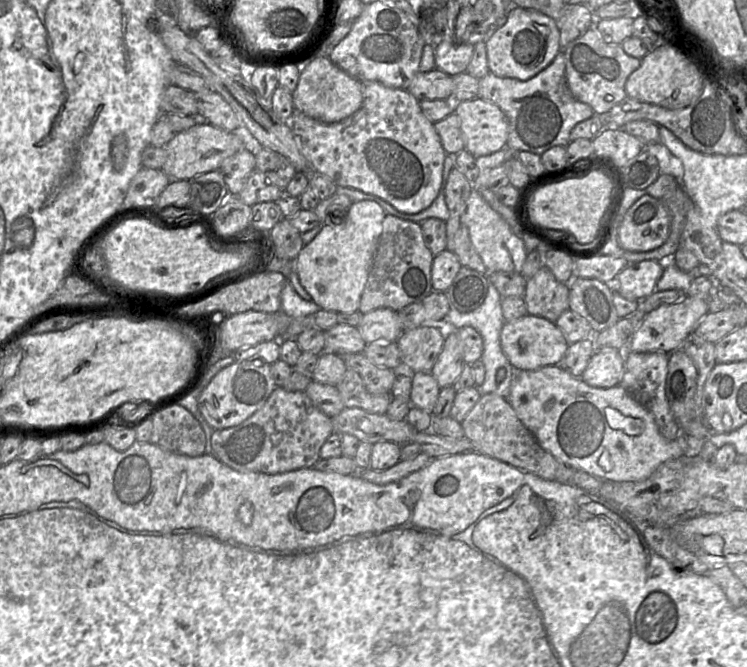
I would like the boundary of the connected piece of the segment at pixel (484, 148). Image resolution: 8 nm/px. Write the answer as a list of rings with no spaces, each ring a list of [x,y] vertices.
[[[480,97],[454,102],[465,150],[475,158],[493,154],[507,145],[508,122],[495,104]]]

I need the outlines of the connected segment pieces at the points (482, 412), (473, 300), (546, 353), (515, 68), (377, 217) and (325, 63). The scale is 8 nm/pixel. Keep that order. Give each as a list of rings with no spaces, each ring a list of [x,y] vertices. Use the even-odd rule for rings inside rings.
[[[490,393],[482,395],[461,422],[464,434],[473,444],[473,452],[497,459],[548,481],[572,485],[572,469],[545,451],[518,418],[507,400]]]
[[[461,266],[445,292],[450,306],[462,313],[471,312],[484,301],[488,291],[488,274]]]
[[[530,314],[505,322],[501,330],[500,344],[514,369],[522,371],[556,365],[564,357],[569,347],[563,333],[555,323]]]
[[[520,7],[513,8],[507,22],[486,41],[490,72],[498,77],[521,81],[529,80],[545,69],[560,50],[557,22],[539,11]]]
[[[371,200],[356,201],[348,208],[339,210],[340,215],[335,216],[341,216],[340,224],[323,225],[316,237],[309,244],[304,245],[299,252],[294,260],[294,270],[300,284],[311,296],[311,301],[321,309],[350,314],[359,309],[361,295],[373,265],[386,213],[378,203]]]
[[[316,57],[301,67],[292,99],[296,112],[323,123],[337,123],[360,108],[363,101],[362,82],[334,64],[329,57]]]

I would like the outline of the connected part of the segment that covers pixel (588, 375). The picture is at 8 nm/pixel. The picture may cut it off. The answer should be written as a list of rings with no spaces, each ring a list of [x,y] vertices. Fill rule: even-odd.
[[[615,348],[597,349],[581,378],[595,388],[618,386],[623,378],[626,350]]]

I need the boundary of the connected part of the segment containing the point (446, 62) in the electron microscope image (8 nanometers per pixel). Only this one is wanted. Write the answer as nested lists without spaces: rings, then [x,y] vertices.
[[[439,41],[434,46],[435,68],[455,76],[466,72],[474,52],[470,44],[455,45],[448,41]]]

